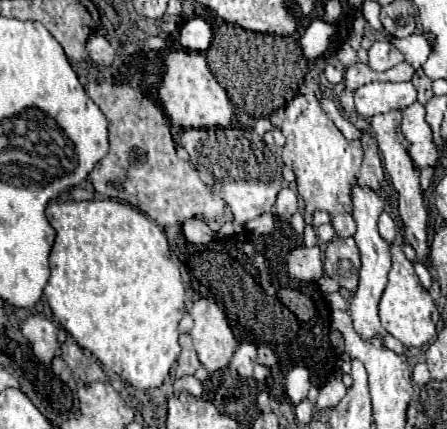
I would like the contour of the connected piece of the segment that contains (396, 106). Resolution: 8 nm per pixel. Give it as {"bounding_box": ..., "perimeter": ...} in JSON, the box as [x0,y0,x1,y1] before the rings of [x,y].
{"bounding_box":[354,81,416,117],"perimeter":[[[410,81],[368,83],[354,93],[356,111],[360,117],[372,117],[380,111],[404,111],[416,101],[416,89]]]}

